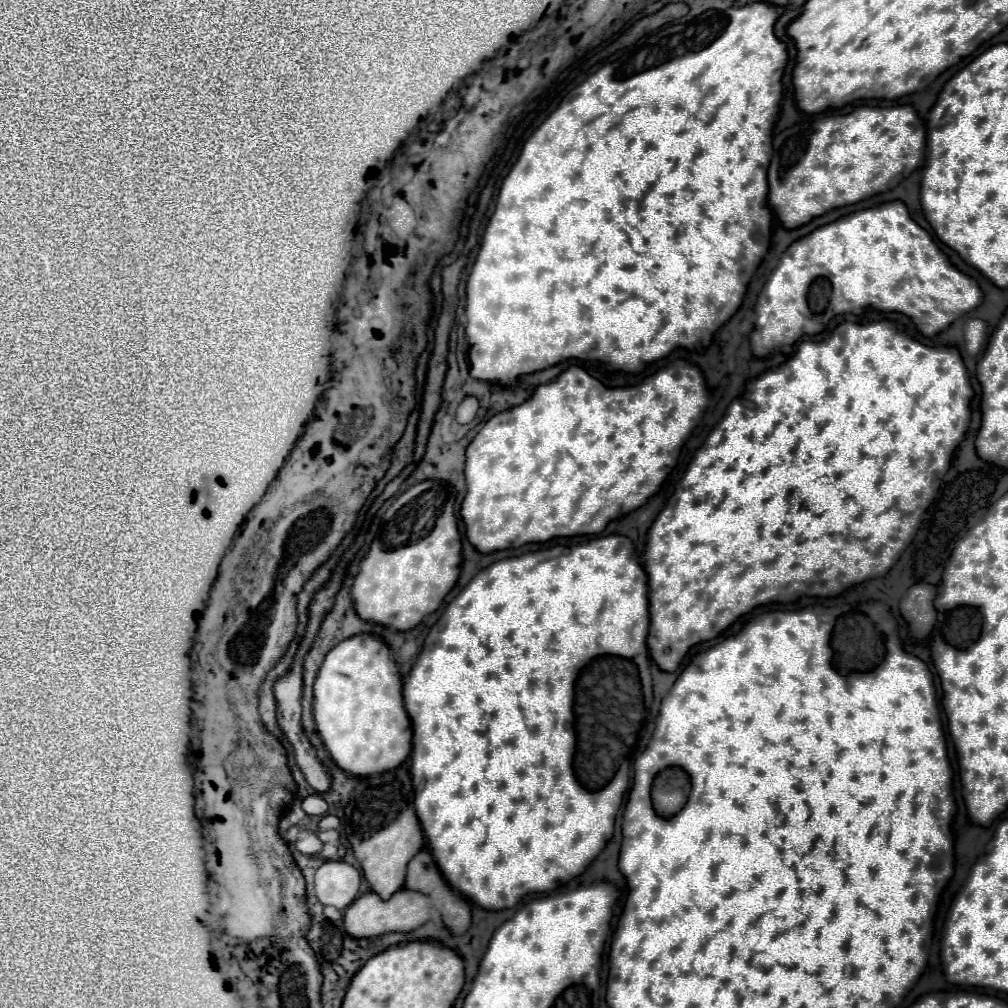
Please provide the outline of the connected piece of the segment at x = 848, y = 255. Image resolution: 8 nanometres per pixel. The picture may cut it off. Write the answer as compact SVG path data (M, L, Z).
M900 201L856 211L830 225L818 227L810 235L792 243L772 273L774 275L770 275L754 307L754 325L758 327L752 331L750 345L756 357L768 357L770 353L788 355L794 343L804 335L818 335L838 315L862 315L868 305L880 313L902 313L912 319L924 337L934 337L958 315L972 311L982 299L978 285L950 265L948 257L938 249L932 237L910 219L908 209Z

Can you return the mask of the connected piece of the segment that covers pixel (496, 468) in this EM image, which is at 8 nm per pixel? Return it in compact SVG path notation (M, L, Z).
M684 359L676 360L674 364L666 366L662 371L654 373L648 377L642 385L636 387L620 387L620 389L610 389L604 387L598 379L590 377L582 367L572 365L566 369L560 377L556 377L548 385L540 385L532 399L528 399L524 405L518 405L514 409L496 413L482 429L480 433L472 439L472 443L466 449L466 467L464 467L464 477L466 477L466 495L462 501L462 521L466 523L466 537L468 541L476 547L480 553L492 553L492 551L502 551L508 547L522 547L526 543L546 543L556 537L578 537L578 535L596 535L606 529L610 519L616 515L626 515L638 507L642 507L652 495L658 493L662 481L666 475L672 471L676 459L678 459L678 443L682 449L682 443L690 435L692 427L698 423L702 409L706 407L706 389L704 389L704 379L697 366L690 364Z

